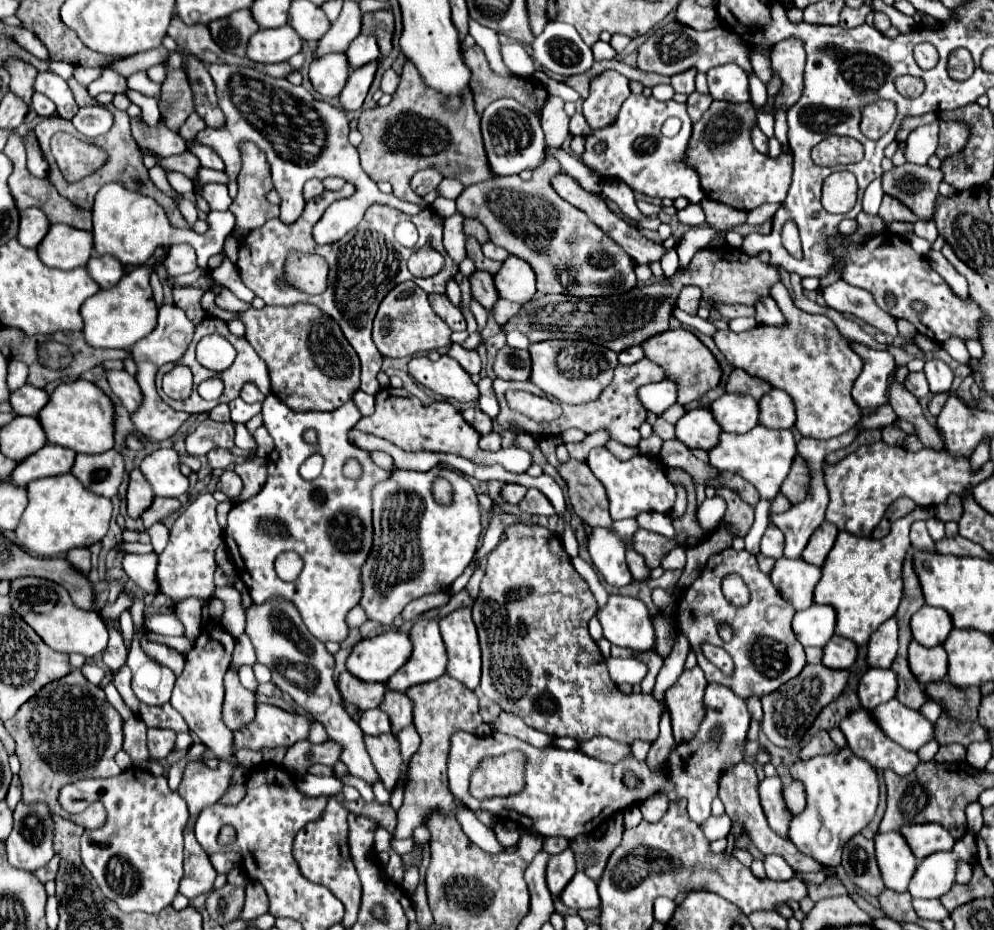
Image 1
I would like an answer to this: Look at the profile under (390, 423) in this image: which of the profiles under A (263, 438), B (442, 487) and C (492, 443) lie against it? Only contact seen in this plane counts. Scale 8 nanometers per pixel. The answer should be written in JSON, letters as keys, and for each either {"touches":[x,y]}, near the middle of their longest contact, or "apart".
{"A":"apart","B":"apart","C":{"touches":[484,449]}}

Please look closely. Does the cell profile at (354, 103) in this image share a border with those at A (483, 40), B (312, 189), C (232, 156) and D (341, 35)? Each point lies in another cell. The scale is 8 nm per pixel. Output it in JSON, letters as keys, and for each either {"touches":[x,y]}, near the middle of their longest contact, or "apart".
{"A":"apart","B":"apart","C":{"touches":[343,108]},"D":"apart"}

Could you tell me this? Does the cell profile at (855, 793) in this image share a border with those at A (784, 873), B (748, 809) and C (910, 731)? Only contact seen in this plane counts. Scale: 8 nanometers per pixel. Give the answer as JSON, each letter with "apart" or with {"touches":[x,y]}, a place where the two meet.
{"A":"apart","B":{"touches":[806,854]},"C":"apart"}

